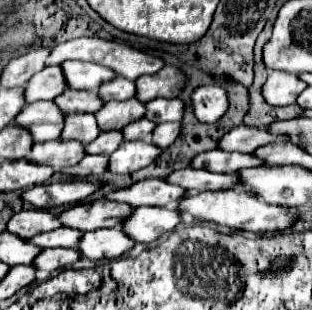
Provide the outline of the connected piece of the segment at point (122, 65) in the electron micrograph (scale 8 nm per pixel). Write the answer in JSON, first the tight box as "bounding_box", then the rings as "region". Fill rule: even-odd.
{"bounding_box":[49,37,163,81],"region":[[[81,37],[61,43],[53,47],[49,57],[83,57],[77,61],[91,61],[109,67],[119,77],[125,77],[129,81],[135,81],[141,75],[157,73],[163,67],[163,61],[153,55],[99,37]]]}

